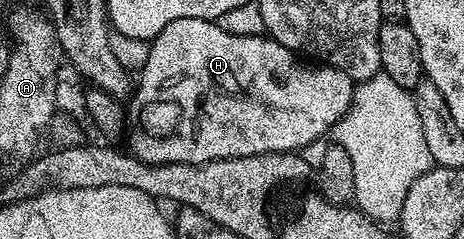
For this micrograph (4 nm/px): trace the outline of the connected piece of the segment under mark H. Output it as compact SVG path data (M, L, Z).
M184 17L164 25L164 29L149 44L148 54L144 65L137 72L136 86L129 96L128 123L130 119L130 149L129 154L142 163L158 166L161 163L185 163L188 166L198 167L204 163L214 162L217 159L252 157L253 155L281 155L283 153L298 153L312 141L322 139L325 131L337 128L338 122L345 117L350 109L350 102L354 96L355 82L335 67L319 65L314 61L307 61L295 52L289 51L267 37L260 35L233 35L218 27L217 22L196 17Z

